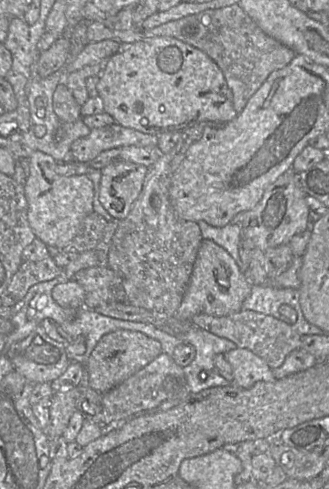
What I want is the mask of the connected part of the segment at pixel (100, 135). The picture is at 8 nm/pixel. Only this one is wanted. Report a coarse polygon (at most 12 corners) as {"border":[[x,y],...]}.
{"border":[[118,124],[91,129],[71,145],[87,163],[124,146],[155,147],[158,137]]}

